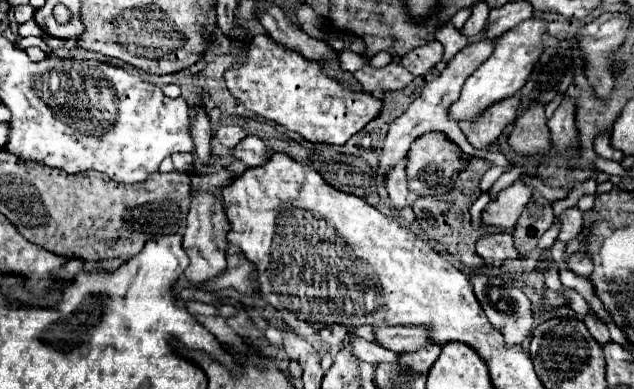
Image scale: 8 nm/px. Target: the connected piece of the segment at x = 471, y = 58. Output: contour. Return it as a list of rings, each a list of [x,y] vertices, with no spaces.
[[[486,38],[486,40],[480,40],[480,42],[474,42],[474,44],[464,46],[464,48],[448,62],[448,66],[446,66],[434,80],[430,80],[430,82],[424,86],[422,94],[410,104],[410,108],[408,108],[400,118],[396,118],[396,120],[390,124],[390,130],[388,130],[388,136],[386,136],[386,144],[384,144],[384,148],[382,148],[382,156],[380,156],[380,164],[378,164],[378,174],[388,176],[388,170],[392,170],[392,166],[396,166],[396,162],[400,162],[400,158],[406,156],[406,152],[408,152],[408,148],[410,148],[410,142],[412,142],[414,138],[426,134],[426,132],[444,132],[444,134],[446,134],[452,142],[456,142],[456,144],[462,148],[462,152],[466,152],[468,156],[486,158],[487,161],[494,165],[503,165],[505,168],[511,169],[510,165],[512,164],[502,153],[472,148],[470,142],[464,138],[462,130],[458,128],[456,120],[452,120],[452,118],[448,116],[448,112],[446,112],[448,106],[450,106],[452,102],[456,102],[456,98],[460,96],[460,88],[462,88],[464,80],[494,52],[494,46],[496,46],[498,40],[500,40],[500,38],[492,38],[492,40]]]

